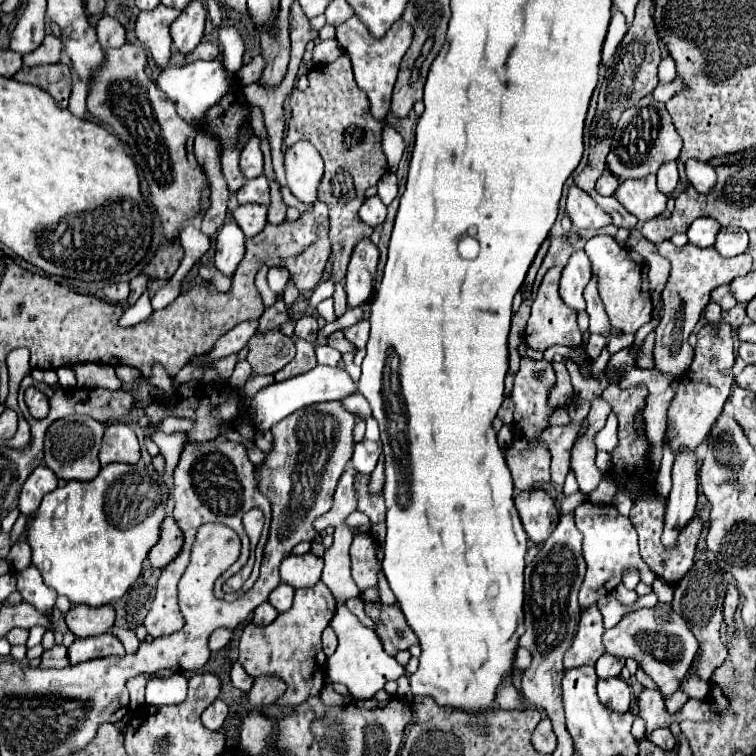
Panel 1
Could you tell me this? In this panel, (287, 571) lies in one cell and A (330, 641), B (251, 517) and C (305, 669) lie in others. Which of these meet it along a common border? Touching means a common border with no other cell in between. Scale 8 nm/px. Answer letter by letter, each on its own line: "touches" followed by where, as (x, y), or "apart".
A: apart
B: apart
C: touches (307, 586)

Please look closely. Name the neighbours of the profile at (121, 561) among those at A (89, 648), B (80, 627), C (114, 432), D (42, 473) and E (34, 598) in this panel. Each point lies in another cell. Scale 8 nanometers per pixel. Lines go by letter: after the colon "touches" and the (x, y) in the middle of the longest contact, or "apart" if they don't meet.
A: apart
B: touches (92, 606)
C: touches (120, 462)
D: touches (41, 499)
E: touches (43, 580)

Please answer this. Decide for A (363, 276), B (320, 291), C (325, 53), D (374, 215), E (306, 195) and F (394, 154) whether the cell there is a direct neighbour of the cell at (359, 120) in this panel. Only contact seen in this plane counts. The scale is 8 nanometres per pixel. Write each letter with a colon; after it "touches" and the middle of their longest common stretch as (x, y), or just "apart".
A: touches (346, 270)
B: touches (334, 285)
C: touches (329, 63)
D: touches (361, 218)
E: touches (322, 160)
F: touches (382, 148)

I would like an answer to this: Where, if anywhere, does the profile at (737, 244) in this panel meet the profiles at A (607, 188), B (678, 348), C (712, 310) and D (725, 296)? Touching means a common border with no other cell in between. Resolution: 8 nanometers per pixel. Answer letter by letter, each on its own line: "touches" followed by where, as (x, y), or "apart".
A: apart
B: touches (725, 256)
C: apart
D: apart

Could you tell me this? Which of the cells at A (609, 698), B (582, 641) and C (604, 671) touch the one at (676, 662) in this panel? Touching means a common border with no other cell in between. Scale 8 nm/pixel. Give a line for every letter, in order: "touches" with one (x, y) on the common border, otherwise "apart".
A: apart
B: touches (601, 641)
C: touches (615, 655)

